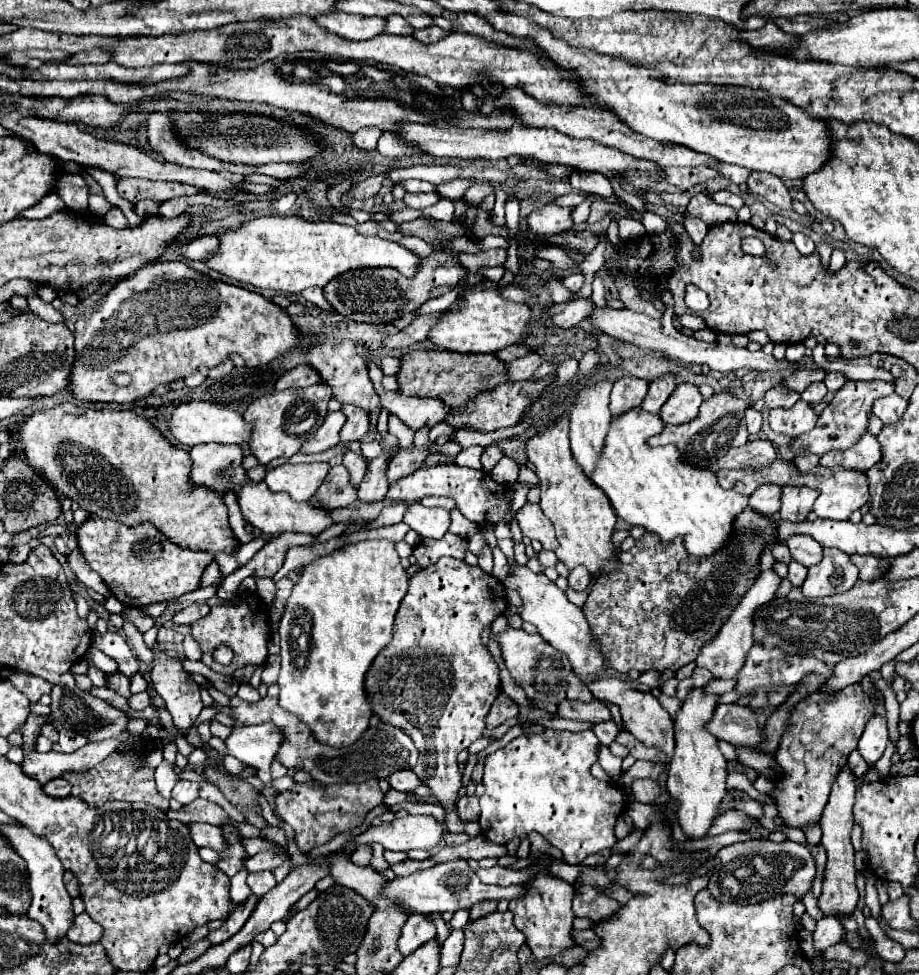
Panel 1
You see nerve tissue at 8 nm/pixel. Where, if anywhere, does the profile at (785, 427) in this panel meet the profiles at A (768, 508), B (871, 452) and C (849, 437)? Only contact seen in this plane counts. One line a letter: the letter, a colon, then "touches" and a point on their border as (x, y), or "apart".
A: apart
B: apart
C: touches (810, 429)

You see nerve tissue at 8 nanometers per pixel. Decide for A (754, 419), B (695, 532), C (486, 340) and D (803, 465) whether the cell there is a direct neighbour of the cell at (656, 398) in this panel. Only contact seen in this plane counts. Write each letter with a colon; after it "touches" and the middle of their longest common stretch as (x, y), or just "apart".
A: apart
B: touches (648, 412)
C: apart
D: apart

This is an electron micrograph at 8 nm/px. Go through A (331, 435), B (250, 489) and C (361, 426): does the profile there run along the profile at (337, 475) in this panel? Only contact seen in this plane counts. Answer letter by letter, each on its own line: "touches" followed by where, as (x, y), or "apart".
A: apart
B: touches (321, 508)
C: apart

